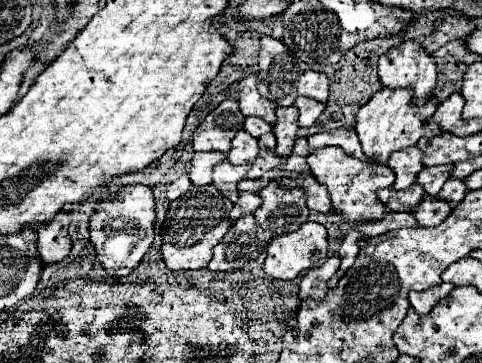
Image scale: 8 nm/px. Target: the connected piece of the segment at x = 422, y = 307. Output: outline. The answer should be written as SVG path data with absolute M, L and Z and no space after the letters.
M442 283L442 285L434 287L434 289L430 289L430 291L410 291L408 299L410 299L412 309L418 315L426 315L426 313L430 313L430 309L434 309L438 305L438 301L448 297L452 289L454 289L454 285Z

